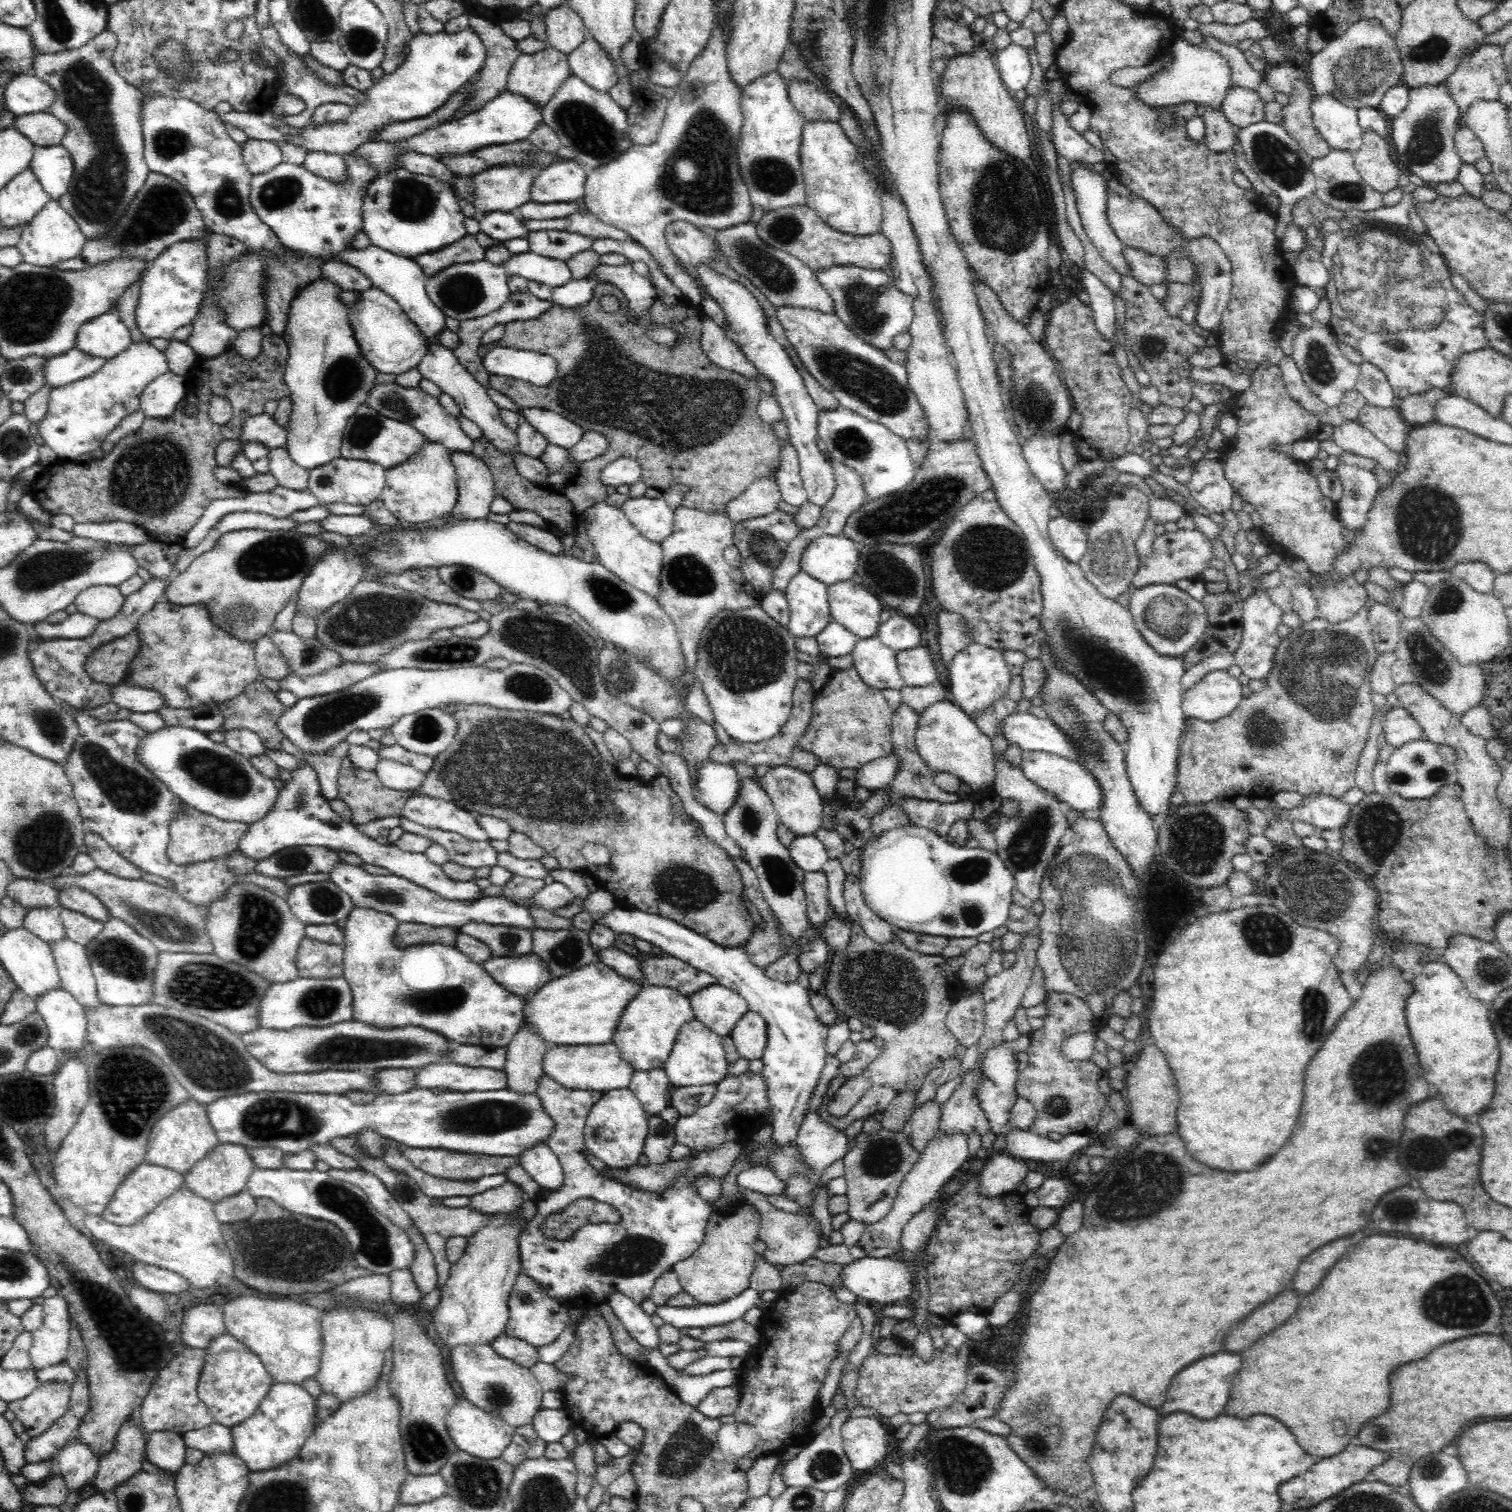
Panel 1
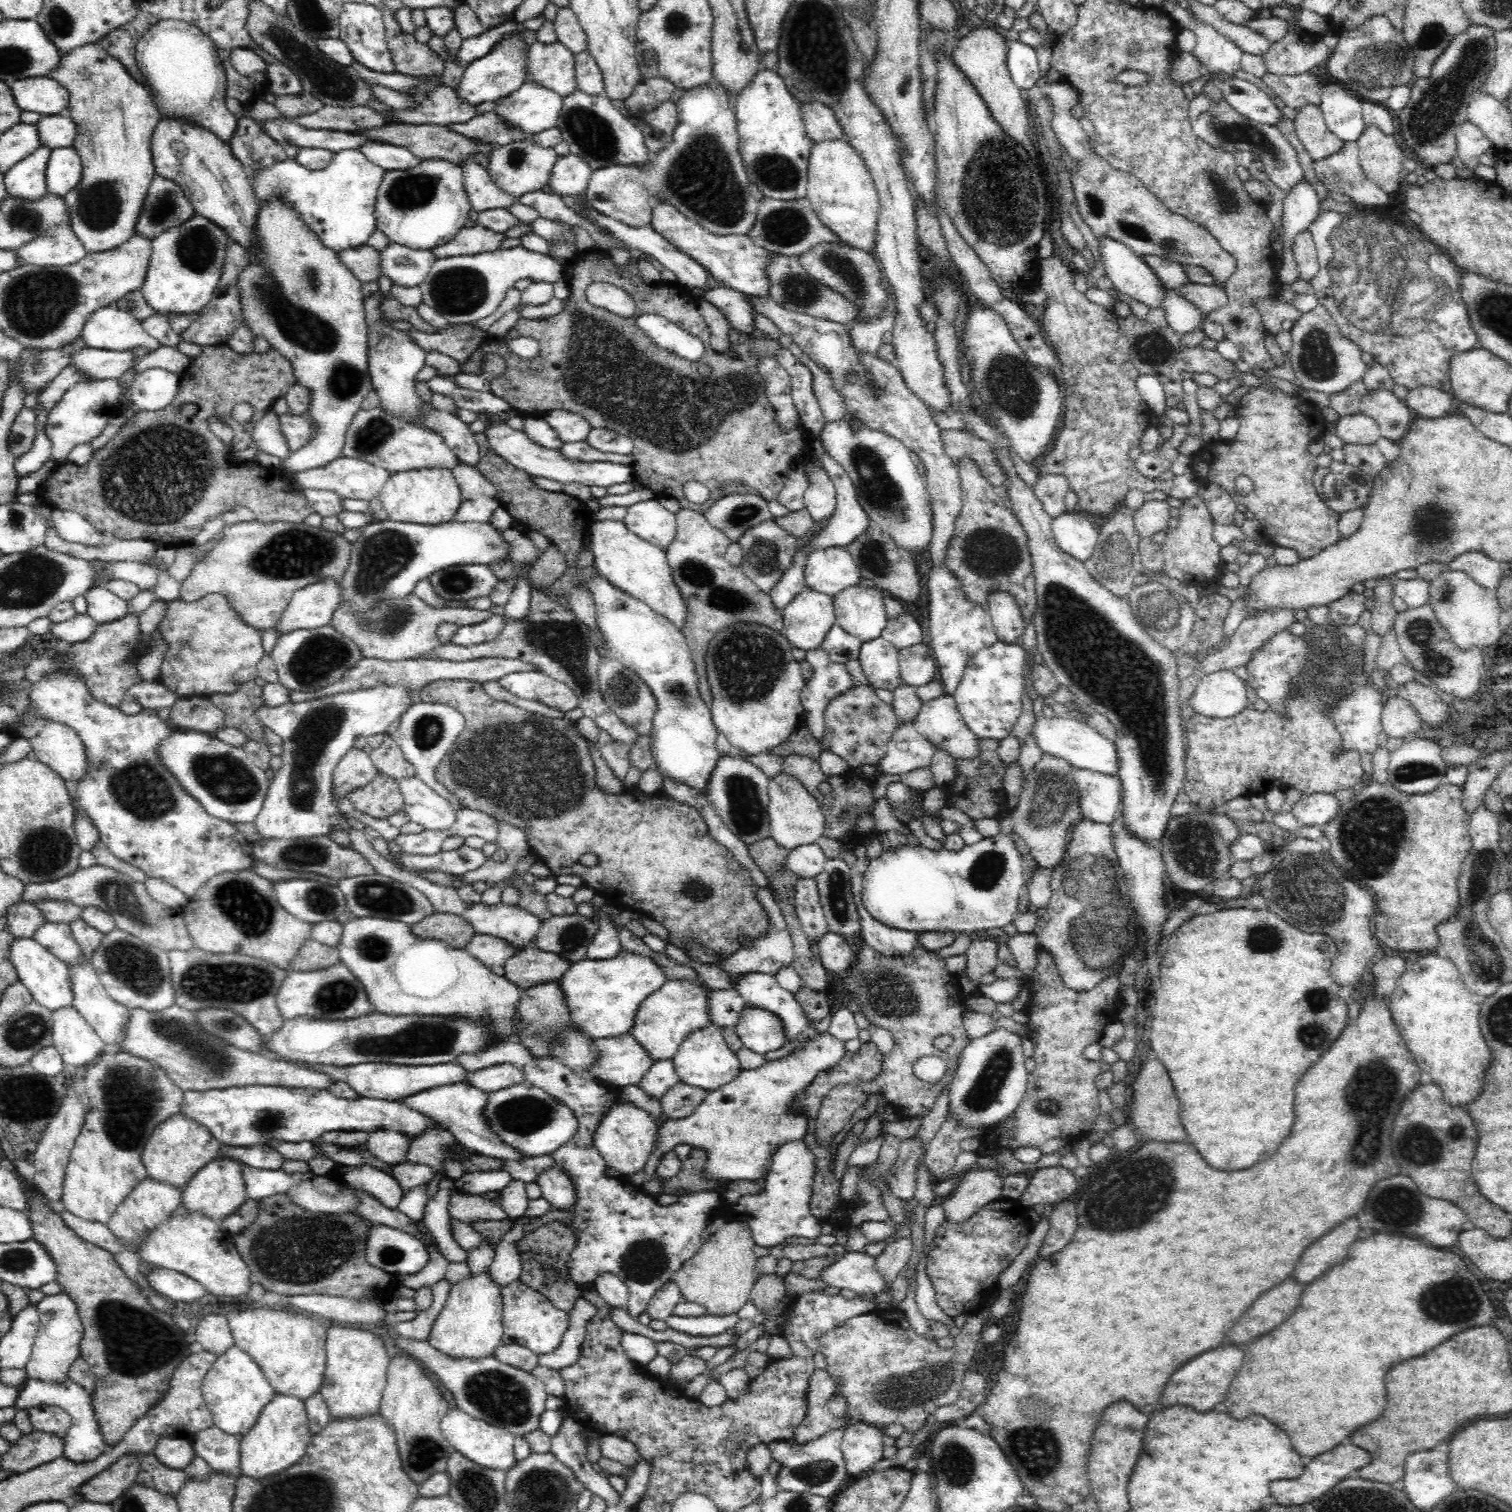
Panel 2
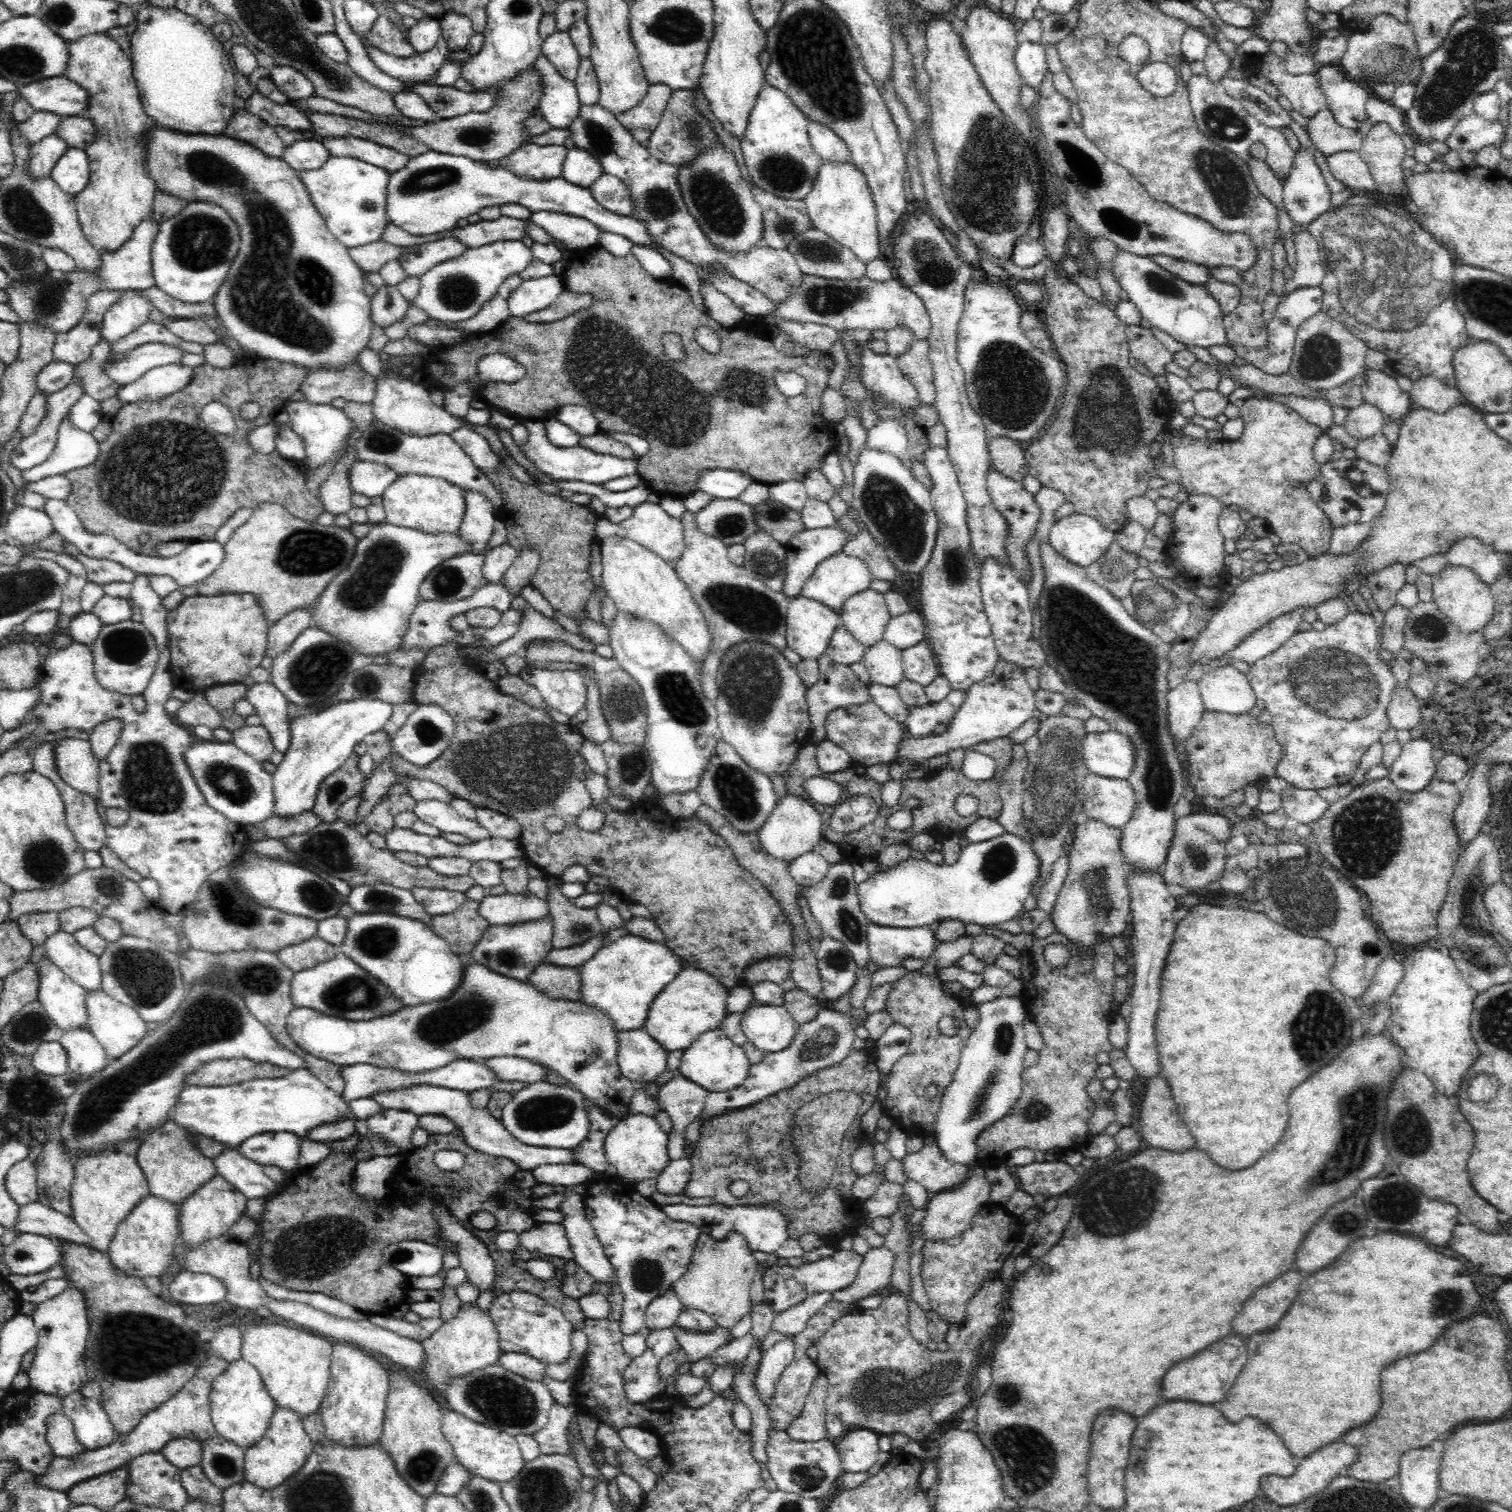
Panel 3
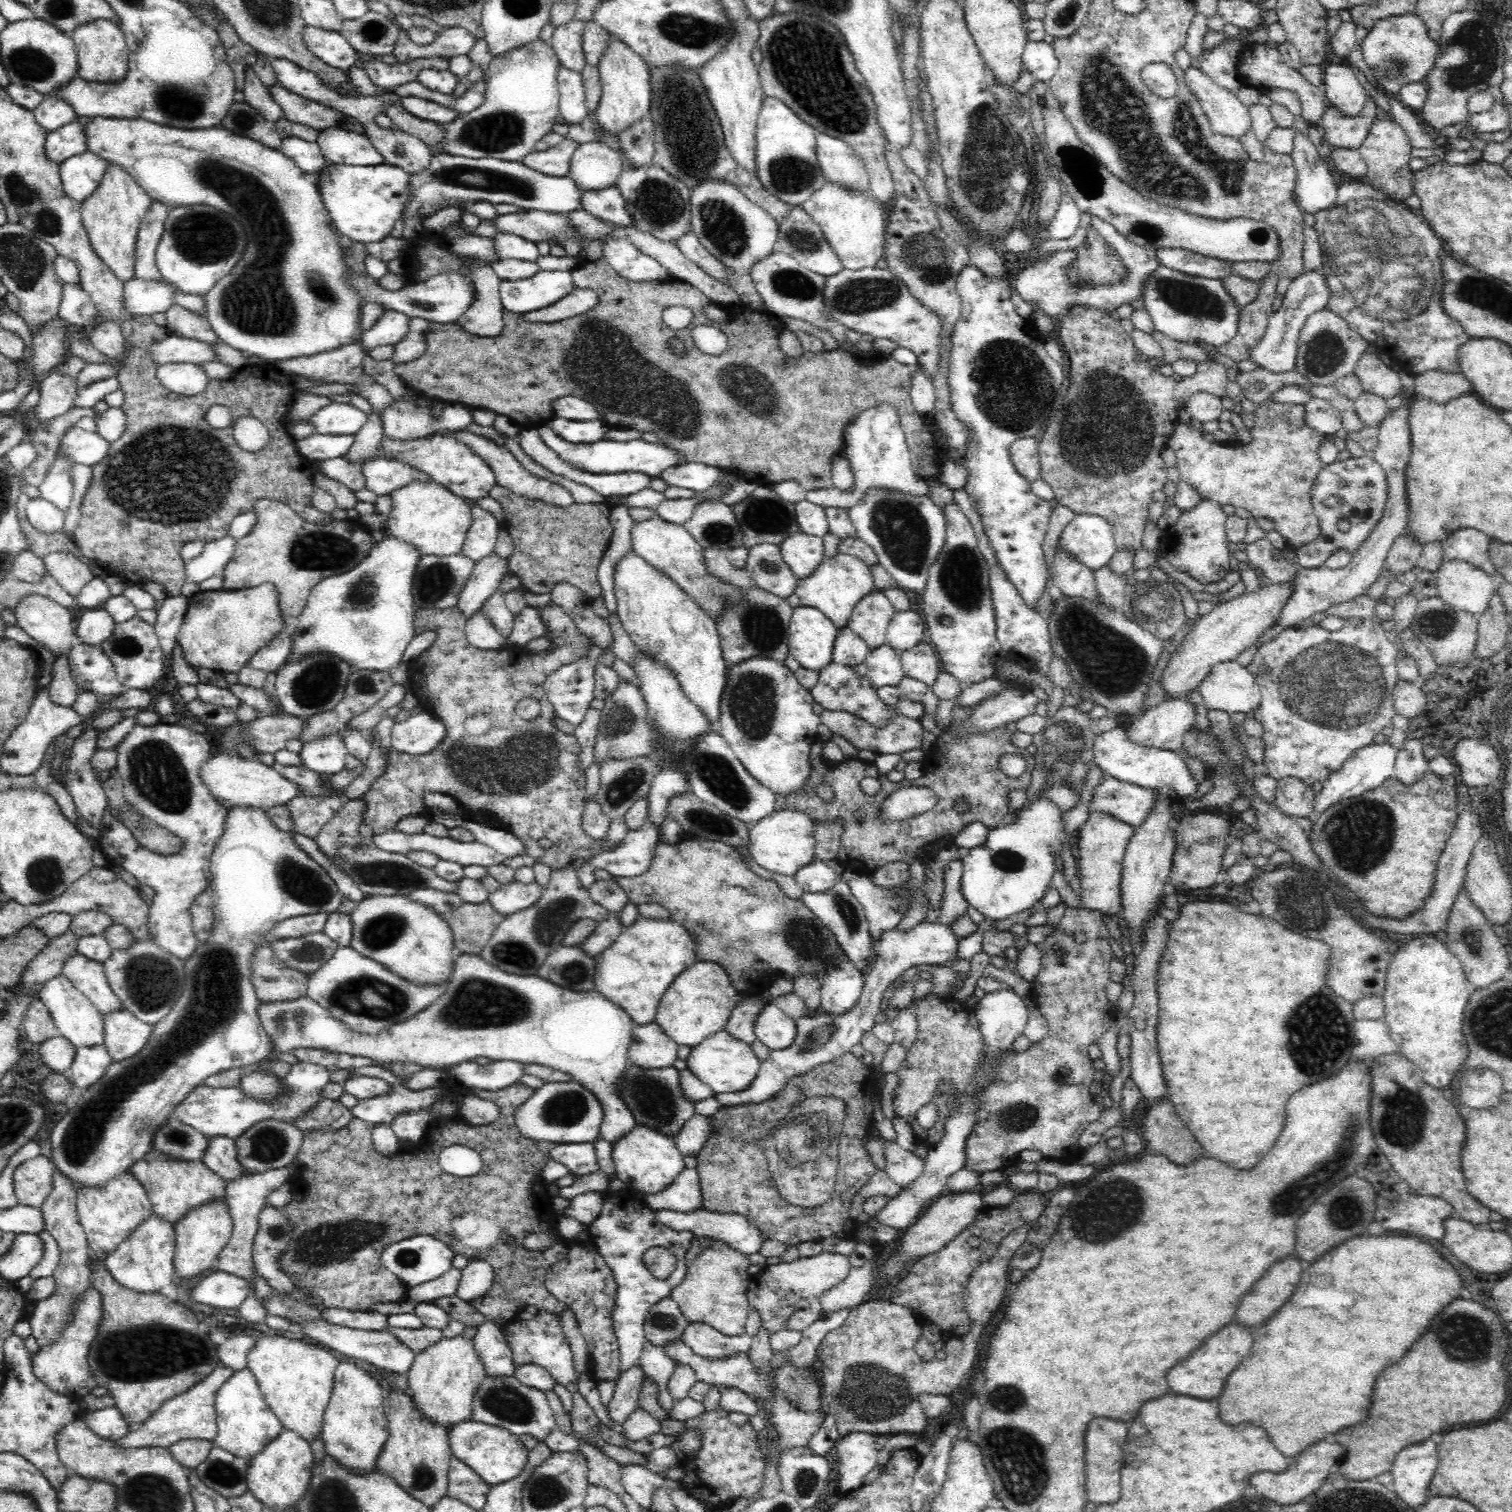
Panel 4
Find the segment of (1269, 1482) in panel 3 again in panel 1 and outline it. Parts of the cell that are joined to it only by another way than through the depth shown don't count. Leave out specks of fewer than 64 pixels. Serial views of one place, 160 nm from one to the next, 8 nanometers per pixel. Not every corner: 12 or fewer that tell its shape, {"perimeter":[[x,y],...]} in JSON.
{"perimeter":[[1346,1444],[1278,1486],[1288,1509],[1308,1509],[1364,1481],[1388,1454]]}

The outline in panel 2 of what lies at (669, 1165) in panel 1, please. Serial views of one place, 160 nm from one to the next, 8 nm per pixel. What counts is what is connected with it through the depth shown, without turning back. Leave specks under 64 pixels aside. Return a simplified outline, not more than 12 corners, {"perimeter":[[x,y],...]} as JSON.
{"perimeter":[[693,1147],[677,1174],[662,1179],[663,1194],[713,1191],[739,1181],[707,1178],[707,1152]]}

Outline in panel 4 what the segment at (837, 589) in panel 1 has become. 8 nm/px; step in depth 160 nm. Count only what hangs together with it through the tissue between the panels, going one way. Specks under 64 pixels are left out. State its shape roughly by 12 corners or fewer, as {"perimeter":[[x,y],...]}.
{"perimeter":[[882,591],[854,606],[847,626],[875,649],[894,607]]}

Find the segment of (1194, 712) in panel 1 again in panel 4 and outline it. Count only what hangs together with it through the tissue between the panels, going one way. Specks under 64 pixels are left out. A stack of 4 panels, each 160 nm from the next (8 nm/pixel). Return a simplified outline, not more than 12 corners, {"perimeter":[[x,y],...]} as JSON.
{"perimeter":[[1237,659],[1198,688],[1208,710],[1251,713],[1261,690]]}

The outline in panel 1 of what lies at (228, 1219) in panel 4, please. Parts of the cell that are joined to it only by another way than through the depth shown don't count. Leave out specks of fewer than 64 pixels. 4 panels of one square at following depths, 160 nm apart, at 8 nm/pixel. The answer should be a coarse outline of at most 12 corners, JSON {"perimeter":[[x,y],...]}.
{"perimeter":[[222,1143],[185,1174],[184,1186],[216,1204],[242,1192],[249,1148]]}

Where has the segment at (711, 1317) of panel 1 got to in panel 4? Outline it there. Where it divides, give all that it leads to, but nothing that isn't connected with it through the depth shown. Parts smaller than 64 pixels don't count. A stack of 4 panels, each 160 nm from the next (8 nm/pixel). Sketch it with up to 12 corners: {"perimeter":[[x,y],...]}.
{"perimeter":[[646,1342],[636,1365],[642,1384],[658,1387],[657,1405],[665,1411],[677,1401],[667,1390],[673,1358]]}

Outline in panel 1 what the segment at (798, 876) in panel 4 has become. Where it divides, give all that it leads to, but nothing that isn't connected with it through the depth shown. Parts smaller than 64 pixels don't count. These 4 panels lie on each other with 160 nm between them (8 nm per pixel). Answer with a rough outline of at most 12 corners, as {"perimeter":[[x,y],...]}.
{"perimeter":[[800,835],[789,854],[805,873],[822,871],[830,860],[815,835]]}

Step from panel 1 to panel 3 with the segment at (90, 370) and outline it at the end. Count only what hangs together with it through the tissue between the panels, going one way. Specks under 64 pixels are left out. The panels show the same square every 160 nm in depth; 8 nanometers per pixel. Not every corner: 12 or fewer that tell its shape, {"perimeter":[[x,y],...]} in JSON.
{"perimeter":[[150,343],[130,356],[106,375],[123,387],[154,368],[181,364],[180,347]]}

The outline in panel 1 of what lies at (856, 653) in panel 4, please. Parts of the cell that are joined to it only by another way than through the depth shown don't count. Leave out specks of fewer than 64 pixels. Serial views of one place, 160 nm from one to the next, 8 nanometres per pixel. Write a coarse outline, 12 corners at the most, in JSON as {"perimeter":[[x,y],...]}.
{"perimeter":[[834,620],[816,639],[826,658],[851,655],[859,641]]}

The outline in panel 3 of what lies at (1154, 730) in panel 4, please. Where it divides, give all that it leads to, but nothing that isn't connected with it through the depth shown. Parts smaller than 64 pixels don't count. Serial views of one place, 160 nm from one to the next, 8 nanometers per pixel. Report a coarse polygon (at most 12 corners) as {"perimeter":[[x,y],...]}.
{"perimeter":[[1189,679],[1167,692],[1166,725],[1188,738],[1206,711]]}

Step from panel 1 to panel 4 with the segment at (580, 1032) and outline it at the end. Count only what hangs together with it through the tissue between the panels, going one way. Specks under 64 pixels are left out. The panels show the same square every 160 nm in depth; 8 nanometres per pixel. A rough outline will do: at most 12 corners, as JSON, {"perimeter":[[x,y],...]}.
{"perimeter":[[639,916],[596,956],[595,990],[655,1020],[697,961],[678,922]]}

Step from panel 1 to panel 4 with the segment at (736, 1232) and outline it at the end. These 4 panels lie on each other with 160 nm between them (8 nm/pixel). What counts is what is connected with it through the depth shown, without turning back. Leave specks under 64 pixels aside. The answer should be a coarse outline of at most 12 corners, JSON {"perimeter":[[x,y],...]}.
{"perimeter":[[693,1237],[672,1290],[687,1321],[746,1334],[749,1258]]}

